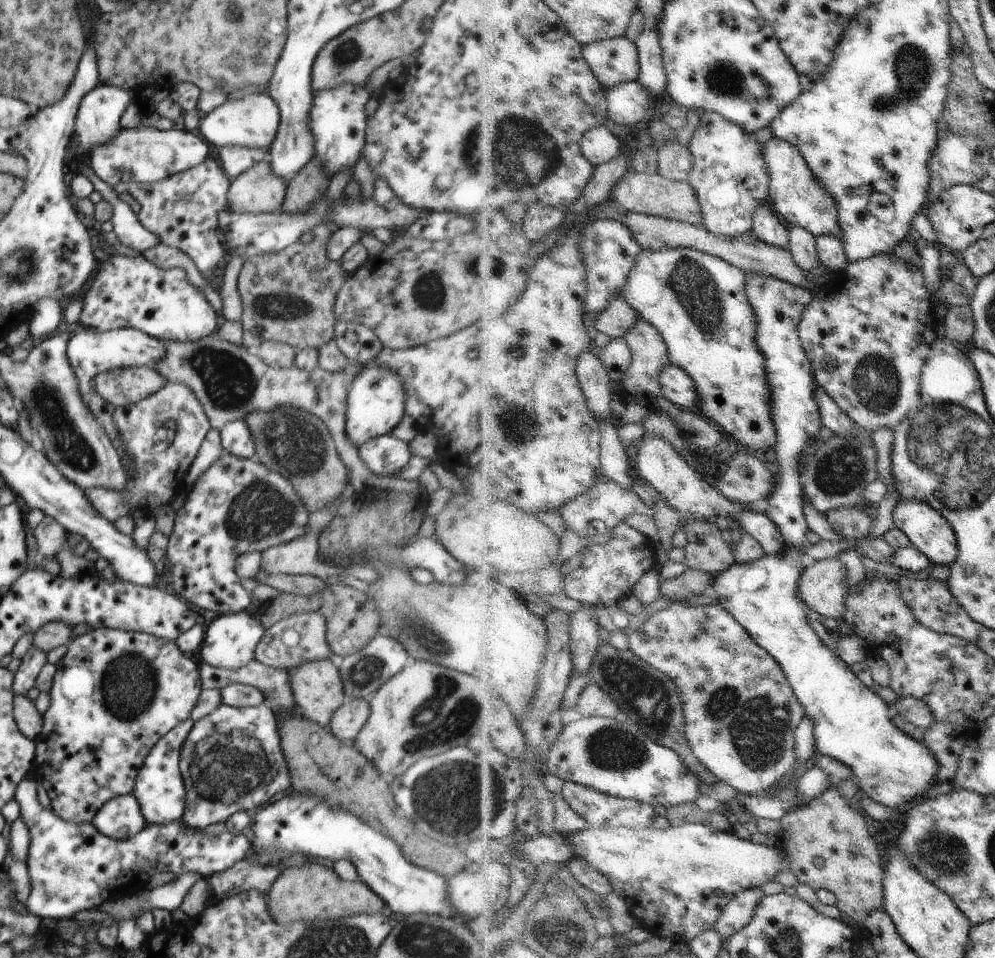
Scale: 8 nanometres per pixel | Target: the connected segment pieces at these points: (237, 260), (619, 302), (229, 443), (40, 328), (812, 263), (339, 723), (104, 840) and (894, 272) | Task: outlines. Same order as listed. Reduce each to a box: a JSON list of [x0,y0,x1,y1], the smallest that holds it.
[[219,256,246,321],[595,298,641,339],[221,420,256,459],[29,296,62,338],[788,225,821,271],[328,698,370,743],[15,773,251,919],[800,254,936,432]]

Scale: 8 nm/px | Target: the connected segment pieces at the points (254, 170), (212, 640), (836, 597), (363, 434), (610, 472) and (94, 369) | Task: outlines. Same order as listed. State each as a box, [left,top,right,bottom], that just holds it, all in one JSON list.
[[228,160,287,214],[200,610,264,670],[799,557,848,620],[345,361,406,446],[601,420,635,490],[67,328,166,398]]

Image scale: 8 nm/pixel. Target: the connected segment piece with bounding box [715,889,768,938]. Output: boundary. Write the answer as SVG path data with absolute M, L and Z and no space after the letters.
M750 889L740 894L734 902L728 905L724 916L715 926L716 930L727 938L738 934L752 922L758 906L766 896L768 895L761 889Z

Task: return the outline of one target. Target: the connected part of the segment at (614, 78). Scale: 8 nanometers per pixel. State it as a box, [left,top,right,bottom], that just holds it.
[584,36,643,89]

